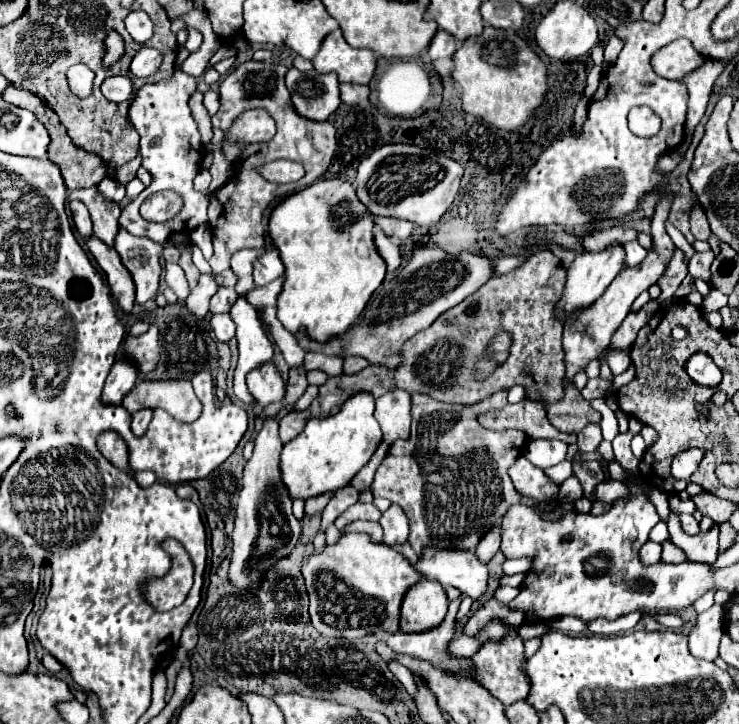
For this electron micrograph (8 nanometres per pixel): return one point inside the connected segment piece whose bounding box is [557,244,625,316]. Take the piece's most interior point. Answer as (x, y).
(590, 273)

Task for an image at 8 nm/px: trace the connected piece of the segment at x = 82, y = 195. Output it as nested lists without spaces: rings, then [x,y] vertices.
[[[91,186],[89,190],[75,190],[73,196],[69,196],[69,198],[71,200],[73,198],[79,198],[81,202],[87,204],[89,214],[91,214],[91,220],[93,220],[93,234],[99,240],[103,240],[105,244],[113,246],[115,230],[119,230],[119,214],[121,214],[119,204],[107,200],[97,190],[97,186]]]

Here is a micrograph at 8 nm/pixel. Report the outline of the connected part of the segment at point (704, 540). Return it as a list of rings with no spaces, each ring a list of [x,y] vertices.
[[[675,514],[669,516],[667,526],[669,526],[671,540],[685,552],[689,562],[713,564],[717,560],[717,534],[719,534],[717,526],[713,530],[709,530],[709,532],[699,532],[697,536],[687,536],[681,530]]]

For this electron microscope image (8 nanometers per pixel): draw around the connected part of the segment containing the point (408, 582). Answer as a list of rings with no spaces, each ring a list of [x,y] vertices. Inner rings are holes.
[[[343,532],[335,544],[327,544],[321,552],[305,556],[301,574],[309,594],[311,624],[329,638],[361,638],[375,632],[397,632],[403,594],[421,580],[421,574],[403,554],[387,544],[373,542],[371,536],[363,532]]]

